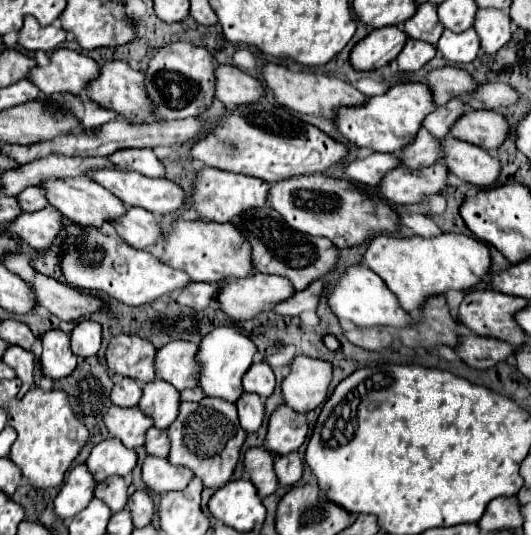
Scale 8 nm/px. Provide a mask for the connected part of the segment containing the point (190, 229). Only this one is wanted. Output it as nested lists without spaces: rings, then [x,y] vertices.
[[[177,220],[173,222],[173,234],[163,240],[165,264],[175,270],[183,270],[193,282],[223,282],[227,278],[247,278],[255,274],[251,264],[251,244],[233,224],[203,222],[203,220]]]

